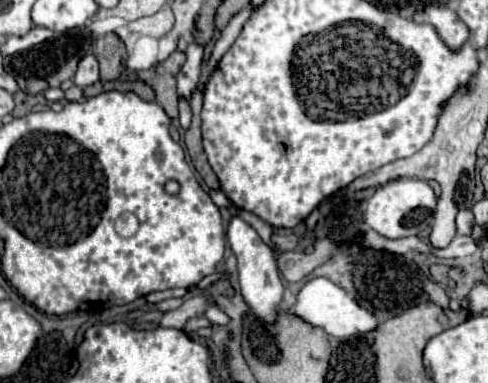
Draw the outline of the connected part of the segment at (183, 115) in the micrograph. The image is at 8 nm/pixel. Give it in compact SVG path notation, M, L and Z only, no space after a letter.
M179 100L179 122L181 122L183 130L189 130L189 126L191 126L191 108L189 108L189 102L181 102Z

